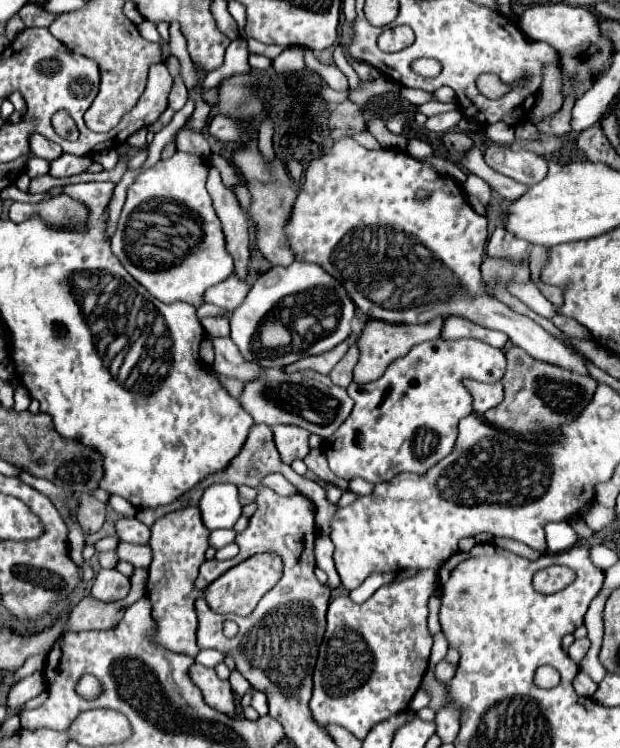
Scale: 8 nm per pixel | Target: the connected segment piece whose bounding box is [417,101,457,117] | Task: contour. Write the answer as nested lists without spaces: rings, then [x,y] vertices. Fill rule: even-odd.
[[[429,101],[429,103],[423,103],[417,107],[419,113],[425,113],[427,117],[429,115],[435,115],[435,113],[443,113],[443,111],[451,111],[451,109],[457,109],[453,103],[447,105],[447,103],[439,103],[439,101]]]

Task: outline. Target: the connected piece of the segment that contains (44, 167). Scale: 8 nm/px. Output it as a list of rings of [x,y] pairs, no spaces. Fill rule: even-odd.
[[[33,157],[33,159],[27,163],[27,169],[25,169],[25,173],[27,173],[31,179],[41,177],[41,175],[45,175],[47,171],[49,171],[49,161],[43,161],[43,159],[39,159],[39,157]]]

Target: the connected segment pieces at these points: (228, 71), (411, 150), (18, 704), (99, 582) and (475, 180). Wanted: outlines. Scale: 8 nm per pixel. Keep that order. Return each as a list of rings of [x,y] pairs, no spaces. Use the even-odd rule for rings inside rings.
[[[237,37],[231,41],[225,53],[225,61],[219,69],[209,71],[207,79],[203,81],[203,87],[217,87],[219,81],[231,77],[231,75],[247,75],[251,73],[251,67],[247,63],[249,51],[247,51],[247,41],[243,37]]]
[[[411,137],[409,145],[407,145],[407,153],[413,155],[413,157],[429,157],[429,155],[433,155],[433,149],[425,139]]]
[[[41,671],[21,679],[17,685],[11,687],[9,691],[9,697],[7,697],[7,709],[19,709],[33,697],[37,697],[39,693],[43,693],[47,689],[47,681],[45,681],[45,675]]]
[[[101,569],[93,581],[91,595],[99,601],[119,601],[129,593],[129,577],[117,569]]]
[[[469,175],[465,181],[465,191],[479,197],[483,205],[489,205],[491,201],[491,187],[487,183],[483,183],[477,175]]]

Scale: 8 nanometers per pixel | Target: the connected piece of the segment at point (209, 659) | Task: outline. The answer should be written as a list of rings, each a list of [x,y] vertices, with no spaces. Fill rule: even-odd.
[[[201,649],[199,655],[195,657],[195,663],[207,665],[207,667],[215,667],[219,661],[223,661],[223,653],[213,651],[213,649]]]

